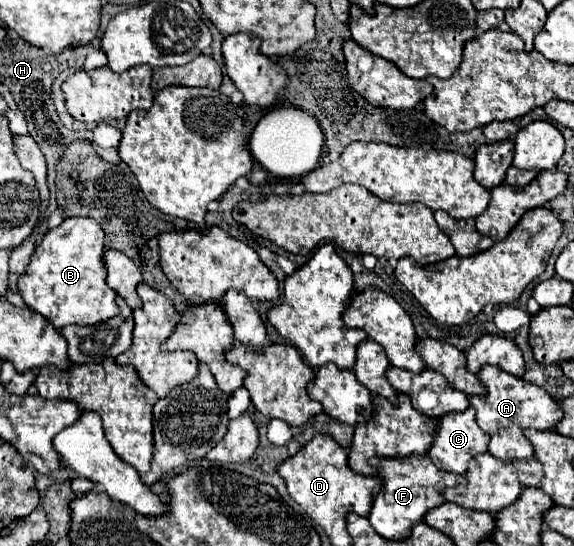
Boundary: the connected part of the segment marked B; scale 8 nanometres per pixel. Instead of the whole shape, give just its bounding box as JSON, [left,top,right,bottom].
[19,218,119,330]

